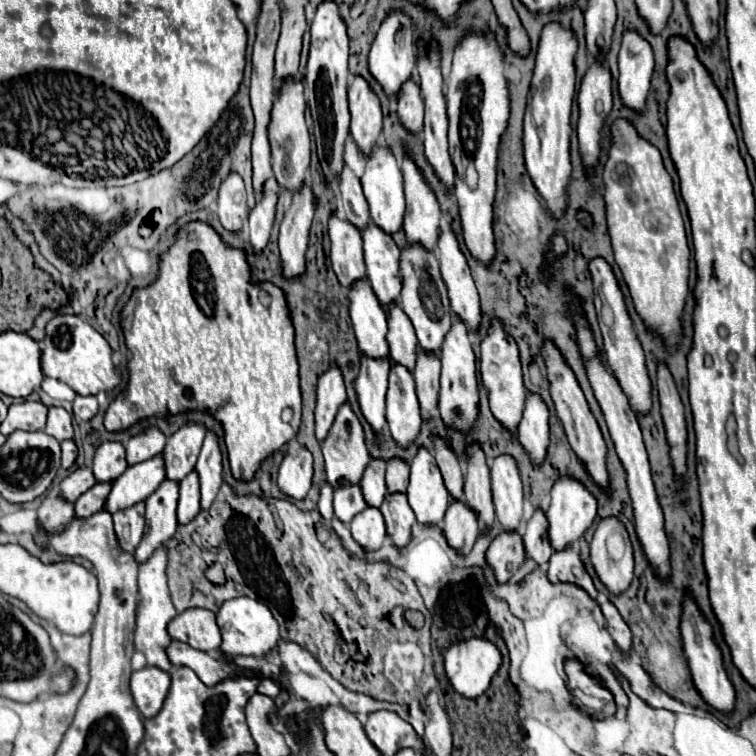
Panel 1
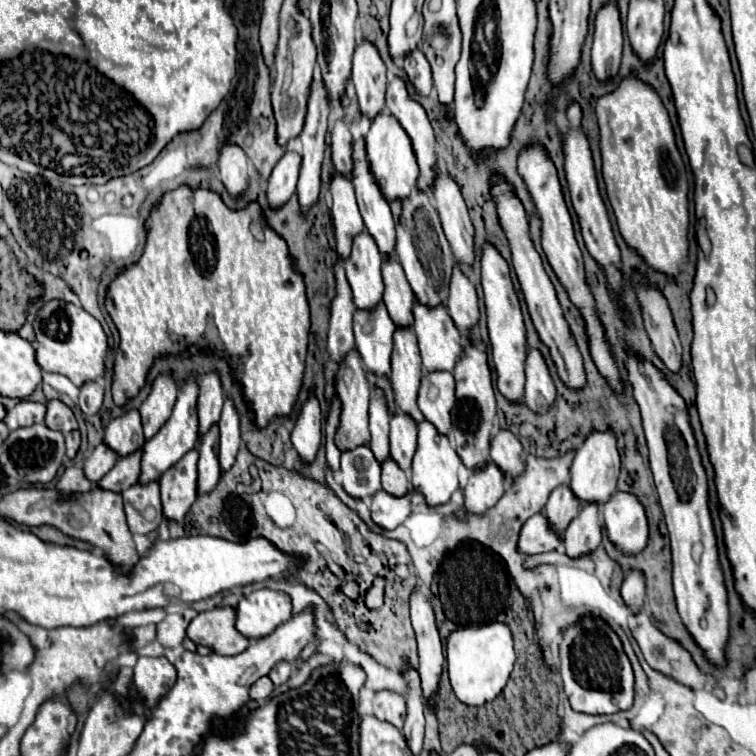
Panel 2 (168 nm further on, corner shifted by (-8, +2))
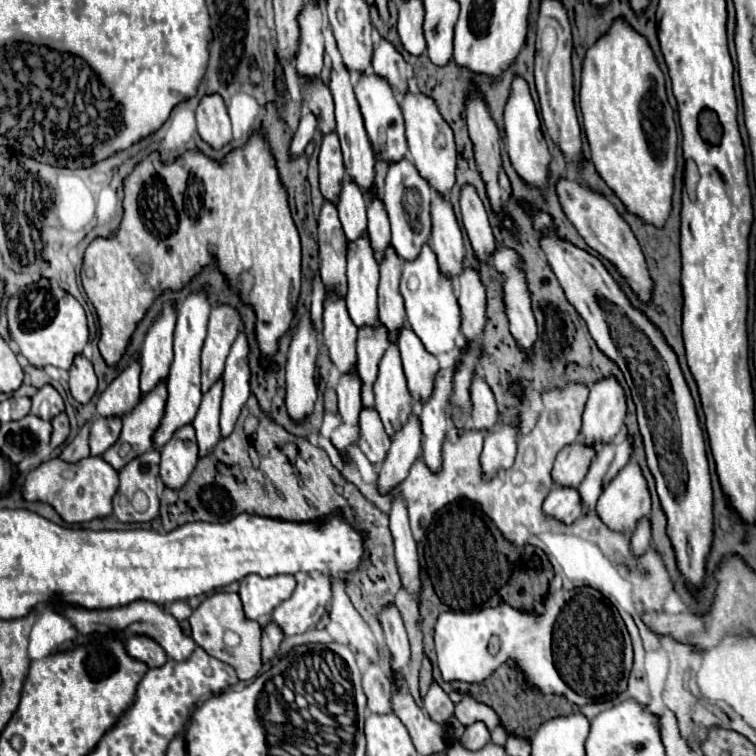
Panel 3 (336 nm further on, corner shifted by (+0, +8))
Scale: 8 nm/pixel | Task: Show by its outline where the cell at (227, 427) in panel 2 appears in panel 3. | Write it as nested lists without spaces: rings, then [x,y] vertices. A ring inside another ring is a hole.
[[[244,330],[238,334],[232,350],[226,358],[226,368],[222,374],[224,396],[222,396],[222,416],[220,428],[222,436],[228,436],[236,424],[236,418],[250,396],[250,366],[248,366],[250,346]]]

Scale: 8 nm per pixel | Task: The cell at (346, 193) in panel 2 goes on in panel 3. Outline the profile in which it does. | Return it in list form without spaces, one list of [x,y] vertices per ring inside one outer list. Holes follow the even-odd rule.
[[[328,132],[322,136],[322,148],[320,148],[320,190],[326,200],[336,202],[340,194],[340,184],[344,178],[344,162],[342,162],[342,150],[336,132]]]

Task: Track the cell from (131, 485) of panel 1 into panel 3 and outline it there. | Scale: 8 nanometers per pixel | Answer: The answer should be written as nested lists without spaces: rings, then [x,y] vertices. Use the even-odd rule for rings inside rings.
[[[200,290],[200,292],[190,292],[180,310],[178,310],[178,322],[176,322],[176,332],[174,332],[174,360],[170,366],[170,374],[168,374],[168,402],[166,402],[166,414],[162,418],[160,428],[154,434],[154,446],[164,446],[172,434],[184,426],[190,424],[192,418],[196,416],[196,410],[200,406],[200,352],[202,352],[202,344],[206,338],[206,326],[208,326],[208,316],[210,316],[210,300],[208,300],[208,292]]]

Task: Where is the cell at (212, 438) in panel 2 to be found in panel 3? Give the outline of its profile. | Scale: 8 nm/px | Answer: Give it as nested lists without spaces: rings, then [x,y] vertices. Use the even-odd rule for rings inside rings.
[[[218,378],[214,382],[214,386],[204,394],[202,404],[198,408],[198,414],[192,422],[196,436],[198,436],[200,456],[206,456],[220,440],[220,424],[218,424],[220,400],[222,400],[222,390],[220,390],[220,378]]]

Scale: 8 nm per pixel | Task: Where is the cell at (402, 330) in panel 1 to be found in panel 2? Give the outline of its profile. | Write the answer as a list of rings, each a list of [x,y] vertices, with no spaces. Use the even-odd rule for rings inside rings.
[[[386,258],[382,262],[382,276],[384,276],[384,304],[392,318],[392,322],[400,328],[400,324],[408,324],[412,328],[412,304],[414,292],[404,276],[396,258]]]

